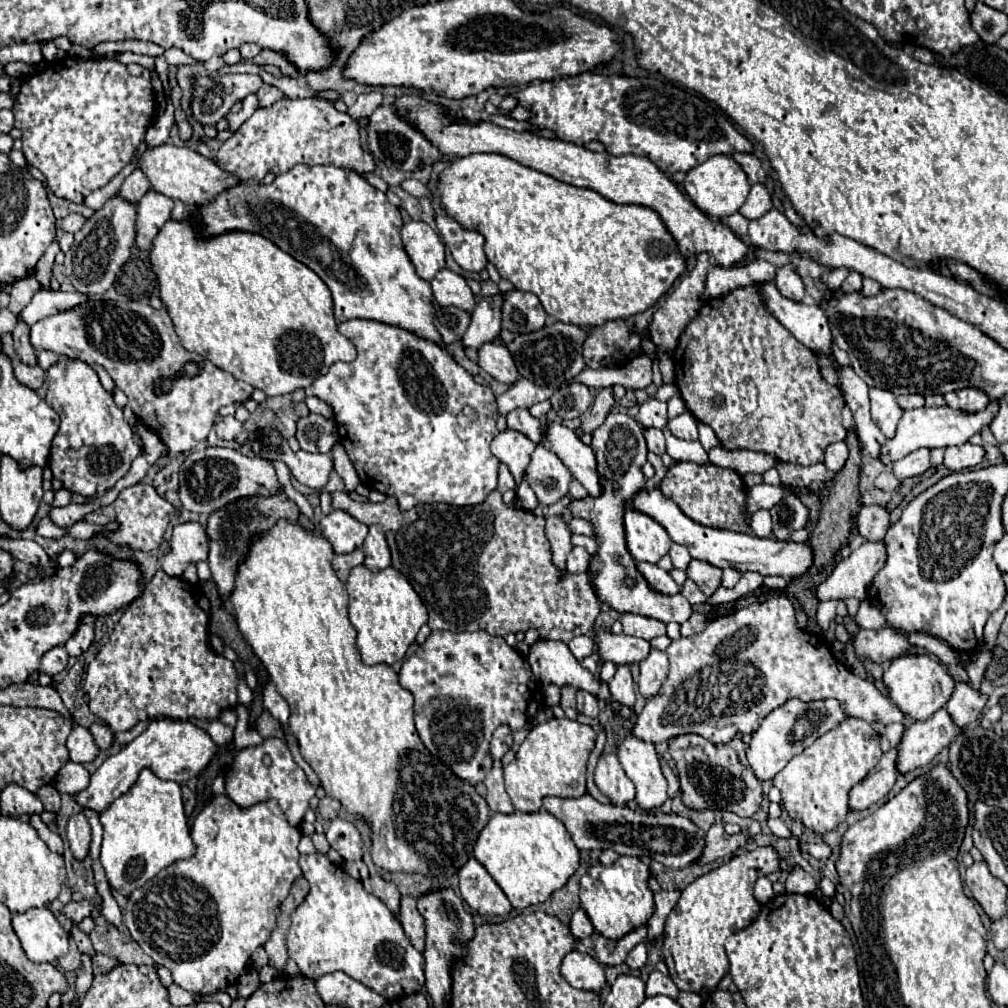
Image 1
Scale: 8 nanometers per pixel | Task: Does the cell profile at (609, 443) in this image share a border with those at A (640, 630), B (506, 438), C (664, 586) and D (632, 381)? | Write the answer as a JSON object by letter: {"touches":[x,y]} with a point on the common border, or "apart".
{"A":{"touches":[644,616]},"B":"apart","C":{"touches":[649,583]},"D":"apart"}

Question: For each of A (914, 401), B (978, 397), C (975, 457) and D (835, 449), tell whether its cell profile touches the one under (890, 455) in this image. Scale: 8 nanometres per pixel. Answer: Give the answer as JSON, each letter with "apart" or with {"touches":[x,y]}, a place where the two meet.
{"A":{"touches":[914,408]},"B":{"touches":[967,409]},"C":{"touches":[956,445]},"D":"apart"}

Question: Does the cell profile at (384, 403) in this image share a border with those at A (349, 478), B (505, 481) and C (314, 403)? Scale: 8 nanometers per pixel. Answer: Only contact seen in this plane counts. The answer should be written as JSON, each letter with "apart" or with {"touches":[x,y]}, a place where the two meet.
{"A":{"touches":[350,460]},"B":{"touches":[497,475]},"C":{"touches":[325,402]}}

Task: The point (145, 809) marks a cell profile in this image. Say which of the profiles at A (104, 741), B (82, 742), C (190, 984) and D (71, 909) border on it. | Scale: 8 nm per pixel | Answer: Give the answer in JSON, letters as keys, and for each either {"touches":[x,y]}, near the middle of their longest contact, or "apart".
{"A":"apart","B":"apart","C":{"touches":[169,865]},"D":"apart"}

